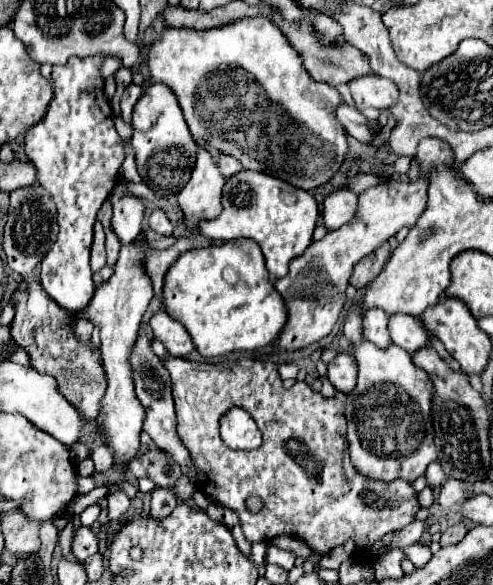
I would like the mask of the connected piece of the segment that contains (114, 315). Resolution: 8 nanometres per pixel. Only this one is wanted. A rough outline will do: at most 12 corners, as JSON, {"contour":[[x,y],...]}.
{"contour":[[130,243],[82,317],[100,327],[108,377],[100,439],[124,467],[140,449],[144,407],[130,353],[152,299]]}

